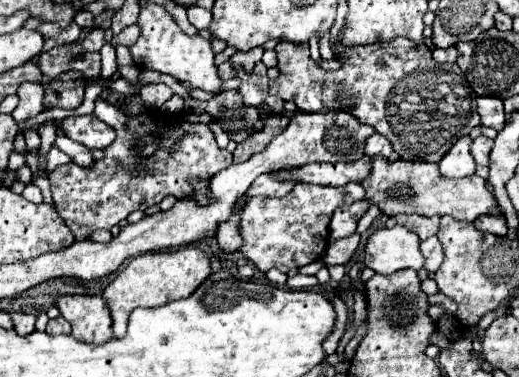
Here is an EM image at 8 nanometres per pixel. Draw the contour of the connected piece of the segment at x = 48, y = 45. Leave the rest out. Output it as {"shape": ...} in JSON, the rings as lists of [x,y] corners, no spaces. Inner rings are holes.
{"shape":[[[42,23],[38,31],[42,31],[44,35],[44,51],[50,51],[56,45],[68,45],[78,41],[82,27],[78,27],[76,23],[70,23],[68,27],[60,27],[58,23]]]}

